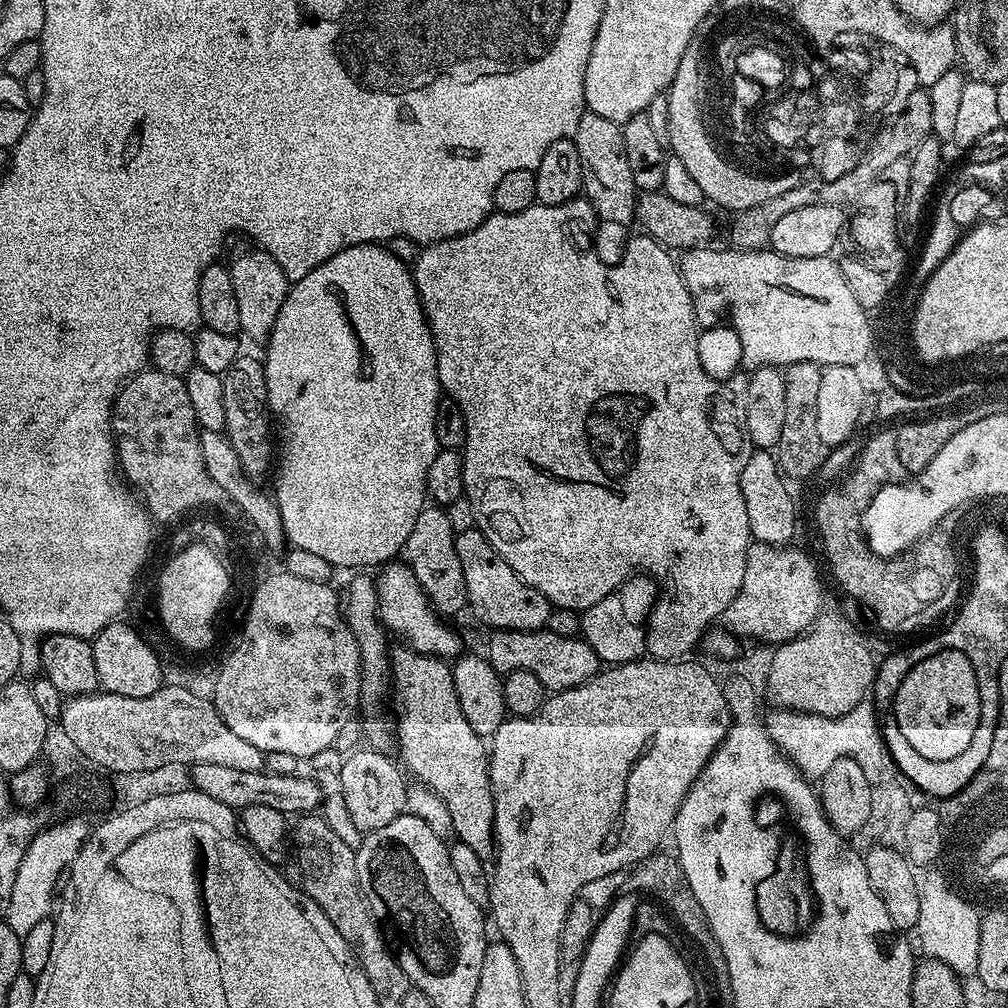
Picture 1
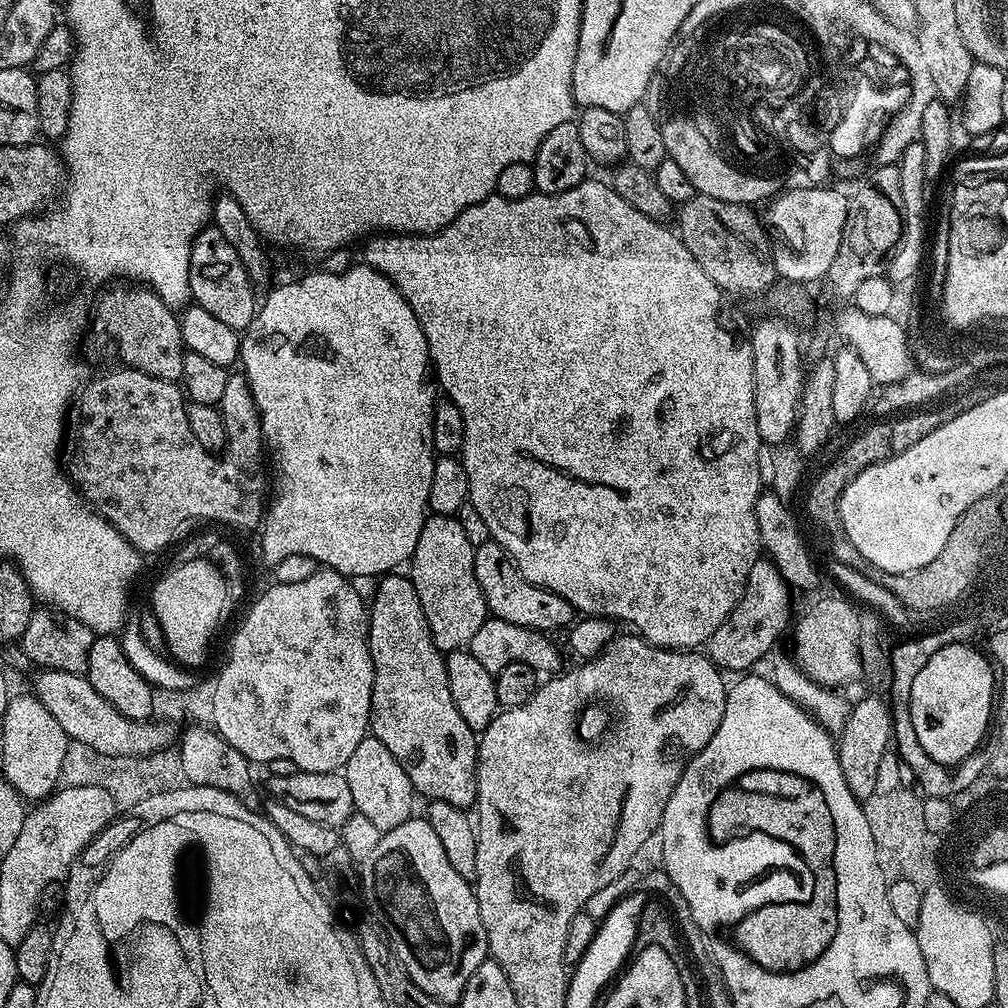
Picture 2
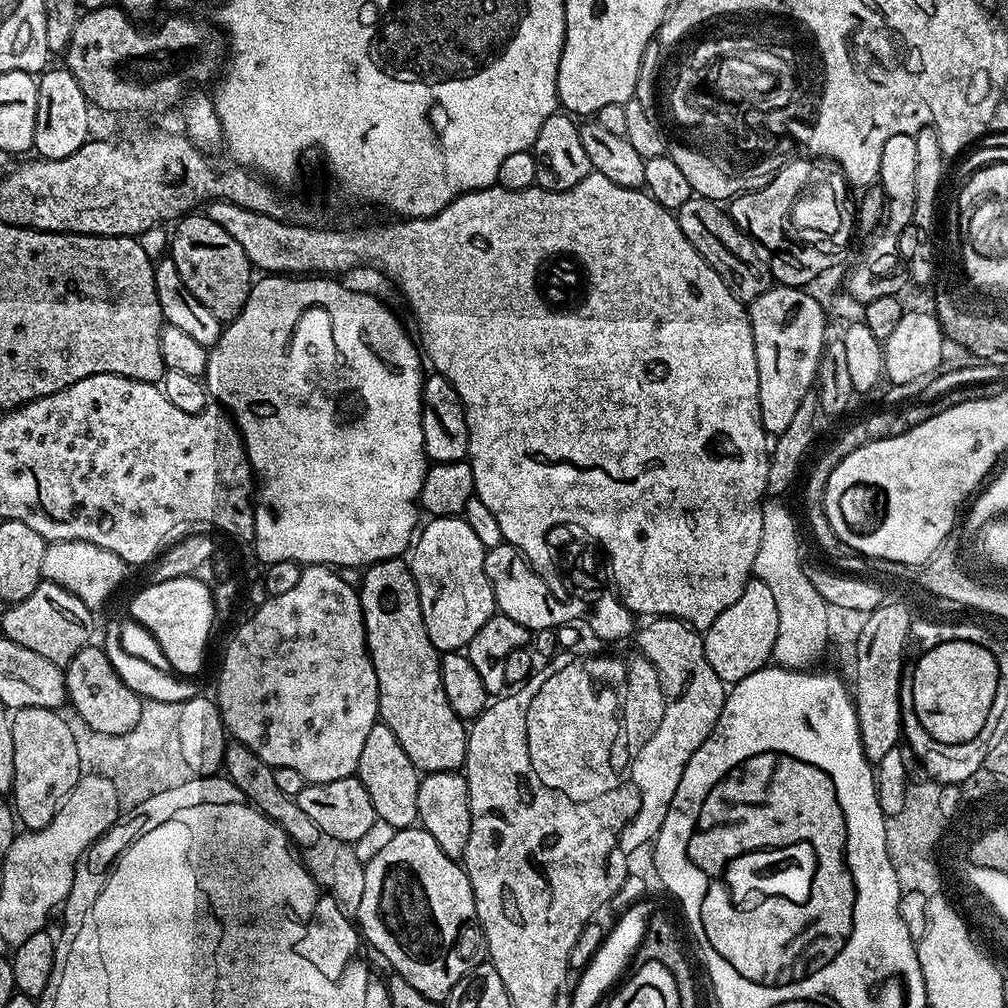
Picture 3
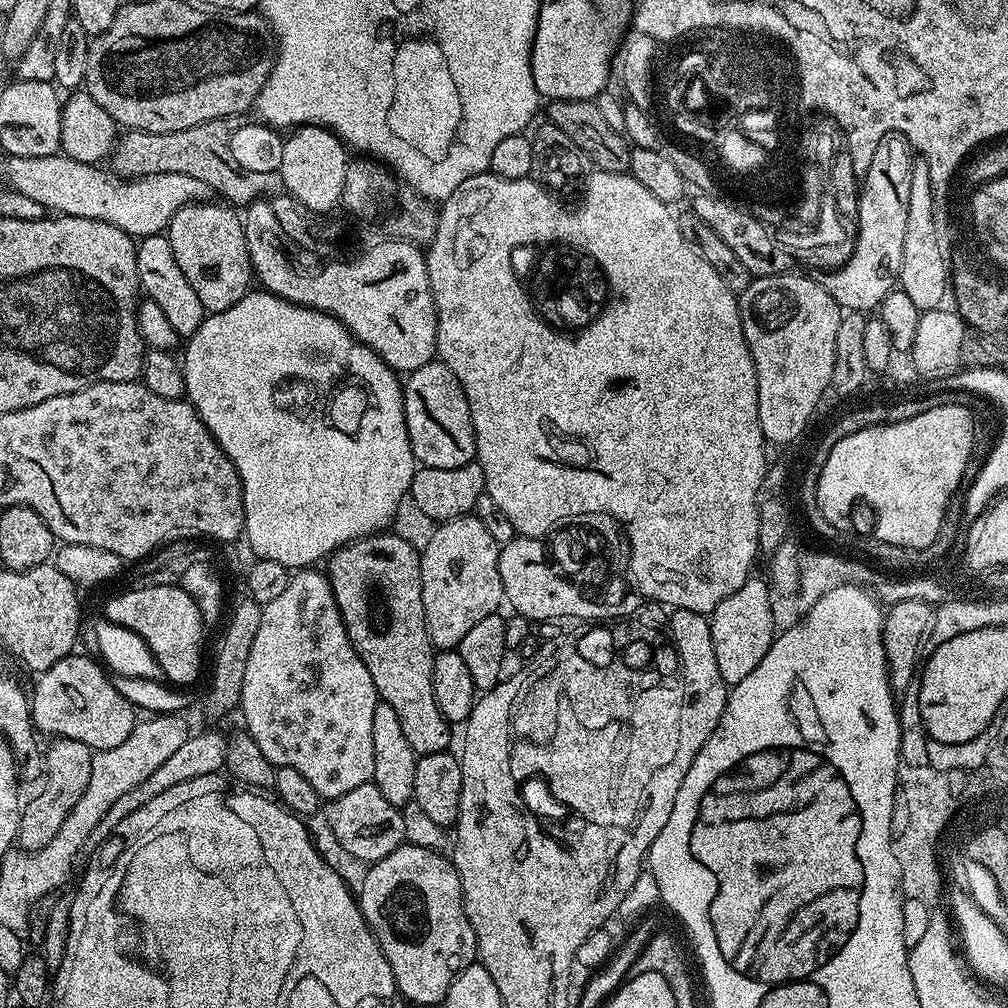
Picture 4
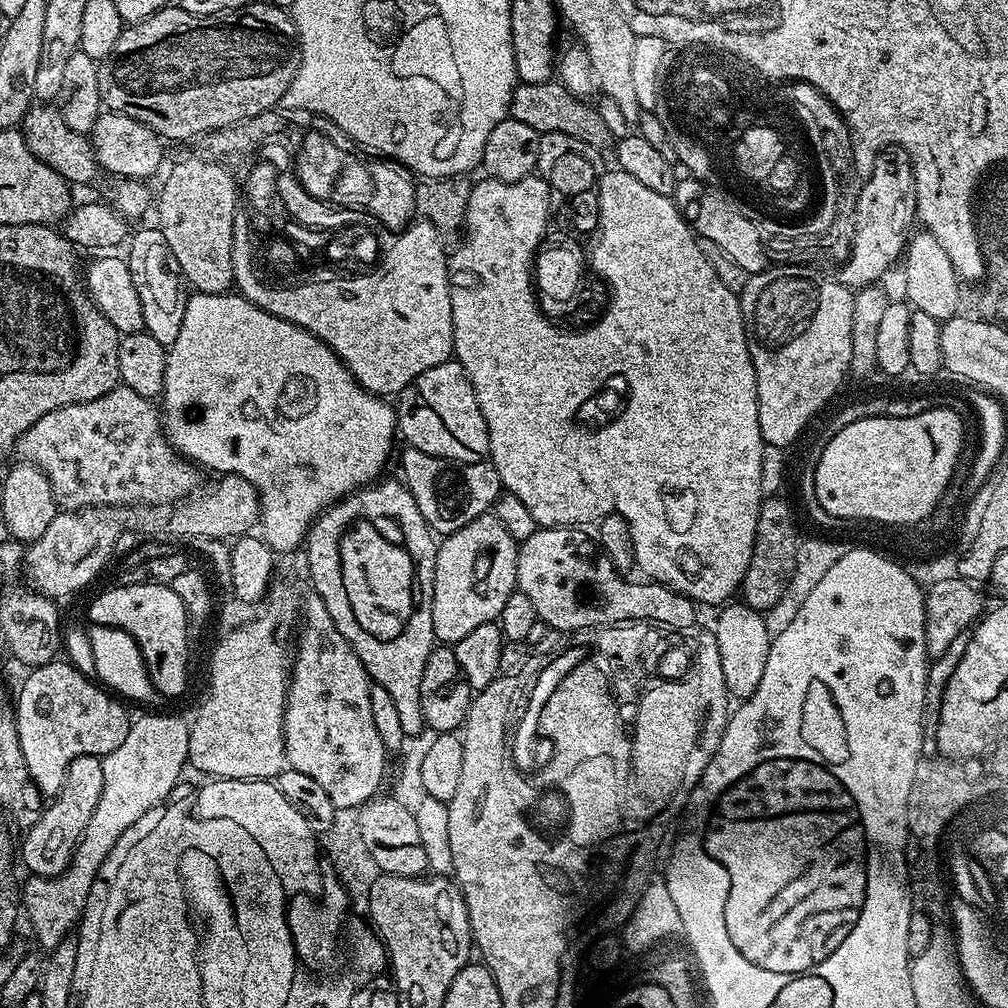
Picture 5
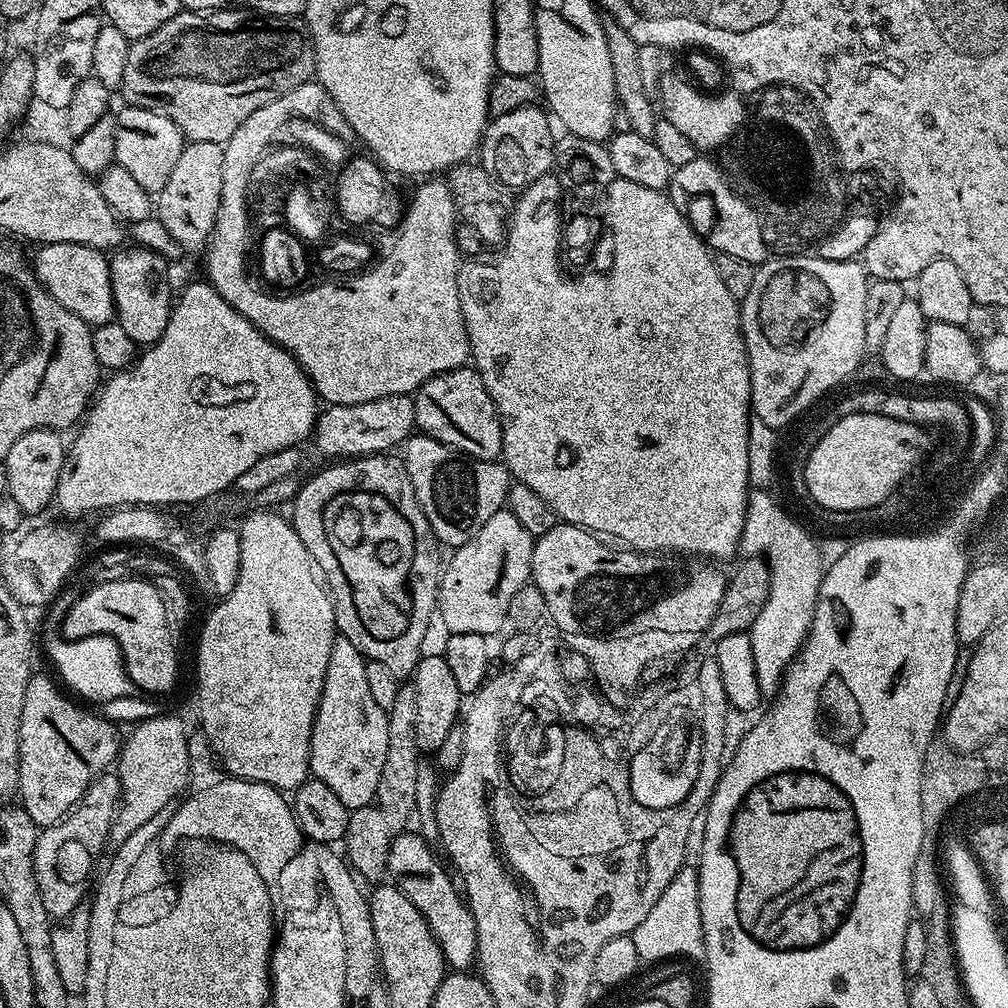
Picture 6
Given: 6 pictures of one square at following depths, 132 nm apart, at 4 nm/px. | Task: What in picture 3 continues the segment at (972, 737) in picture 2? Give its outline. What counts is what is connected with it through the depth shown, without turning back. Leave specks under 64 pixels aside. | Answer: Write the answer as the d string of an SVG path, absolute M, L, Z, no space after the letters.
M970 641L943 642L928 651L921 651L916 665L911 665L910 675L914 682L912 691L914 720L921 724L924 732L929 732L938 742L946 744L962 744L974 738L978 730L982 730L986 722L986 714L990 714L990 706L994 702L994 694L998 683L998 662L988 649Z

